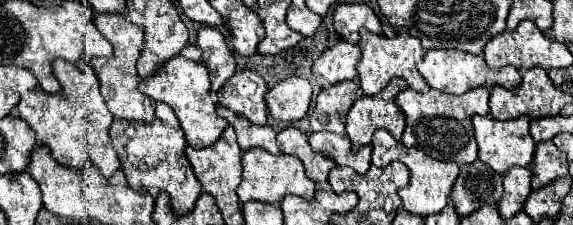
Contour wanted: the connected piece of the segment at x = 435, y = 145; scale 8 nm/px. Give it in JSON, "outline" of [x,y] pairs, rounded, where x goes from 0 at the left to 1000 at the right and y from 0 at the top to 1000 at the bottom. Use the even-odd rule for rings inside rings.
{"outline":[[[839,382],[805,427],[787,427],[756,391],[745,418],[731,418],[710,391],[693,418],[689,453],[710,524],[710,560],[700,613],[707,649],[728,649],[763,711],[791,711],[798,729],[822,729],[832,711],[832,631],[825,604],[822,524],[829,507],[853,507],[853,391]]]}

